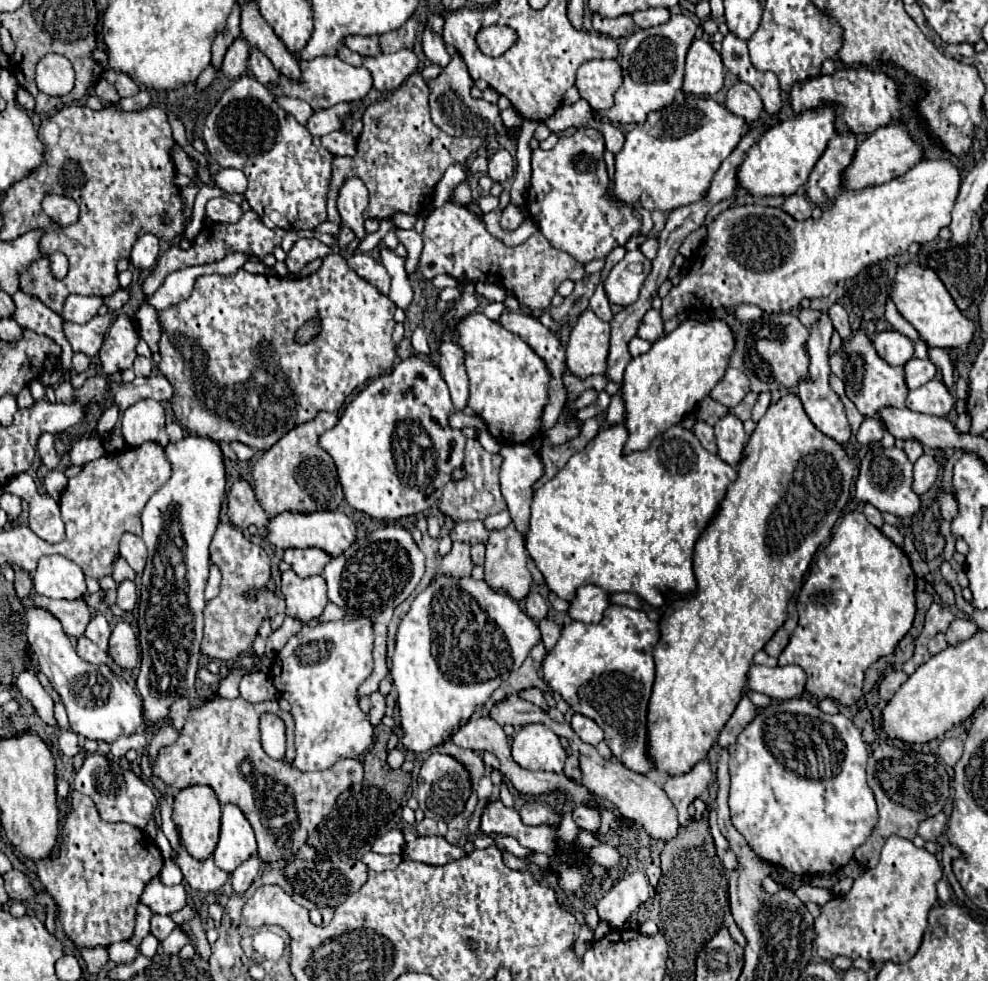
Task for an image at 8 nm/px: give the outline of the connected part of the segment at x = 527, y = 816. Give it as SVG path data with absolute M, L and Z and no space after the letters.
M525 803L519 811L521 815L521 821L525 825L531 825L531 827L537 827L541 823L549 825L549 827L559 827L561 823L561 813L555 813L553 809L545 807L545 805L539 805L539 803Z

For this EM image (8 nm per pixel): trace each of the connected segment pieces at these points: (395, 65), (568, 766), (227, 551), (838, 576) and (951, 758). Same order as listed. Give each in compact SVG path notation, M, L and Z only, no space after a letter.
M403 47L395 53L379 53L375 57L363 57L363 67L367 67L373 75L373 87L383 91L391 91L399 87L415 69L417 55L413 49Z
M569 757L567 759L567 763L565 763L565 771L563 771L569 779L573 779L573 781L581 781L581 769L579 769L579 759L577 757Z
M219 523L211 541L211 563L219 567L223 579L221 593L205 607L205 635L201 651L211 659L233 663L243 655L249 655L263 619L273 619L277 613L285 611L285 599L267 589L271 579L271 557L267 551L243 537L241 529L231 523Z
M859 511L847 513L847 515L841 519L839 527L835 529L835 533L833 533L829 545L827 545L827 547L823 549L823 553L817 557L815 565L813 565L811 571L809 571L809 577L805 579L805 583L803 583L803 587L801 587L801 593L799 593L799 597L797 597L799 625L797 625L797 629L793 631L789 645L787 645L785 651L779 655L779 665L799 665L799 667L805 671L805 675L807 675L805 691L807 691L809 695L819 697L819 699L829 697L829 699L833 699L833 701L845 705L845 707L855 707L855 705L863 699L863 677L865 677L867 667L869 667L871 663L875 663L879 657L893 653L895 647L897 647L897 643L907 635L907 631L909 631L911 625L913 625L913 617L915 617L915 581L917 581L917 577L915 577L913 569L911 569L911 563L909 563L909 557L905 555L905 551L903 551L901 547L897 547L891 539L887 539L887 537L881 533L881 529L873 527L873 525L867 521L867 517L865 517L863 513L859 513Z
M947 737L941 741L939 745L939 757L949 765L953 767L959 759L961 759L961 753L963 753L963 743L961 739L957 737Z

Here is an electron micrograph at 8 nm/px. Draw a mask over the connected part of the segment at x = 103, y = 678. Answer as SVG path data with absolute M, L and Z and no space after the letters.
M35 605L29 607L27 639L37 655L39 671L47 675L53 689L61 695L61 701L67 707L71 731L87 739L105 741L105 743L113 743L121 735L137 733L137 729L143 725L143 703L137 691L125 679L115 675L107 665L85 663L77 655L75 647L71 645L59 619L53 613Z

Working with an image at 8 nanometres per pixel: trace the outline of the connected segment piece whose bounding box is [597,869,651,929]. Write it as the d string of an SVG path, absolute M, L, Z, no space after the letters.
M635 871L617 885L597 903L599 919L605 921L611 929L623 929L625 921L649 899L649 879L645 871Z

